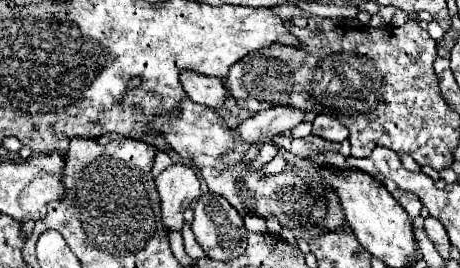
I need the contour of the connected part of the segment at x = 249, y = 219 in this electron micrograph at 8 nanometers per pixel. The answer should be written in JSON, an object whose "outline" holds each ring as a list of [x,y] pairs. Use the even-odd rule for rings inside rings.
{"outline":[[[246,216],[244,226],[246,226],[248,232],[256,232],[256,234],[266,232],[266,220],[260,218],[260,216]]]}

